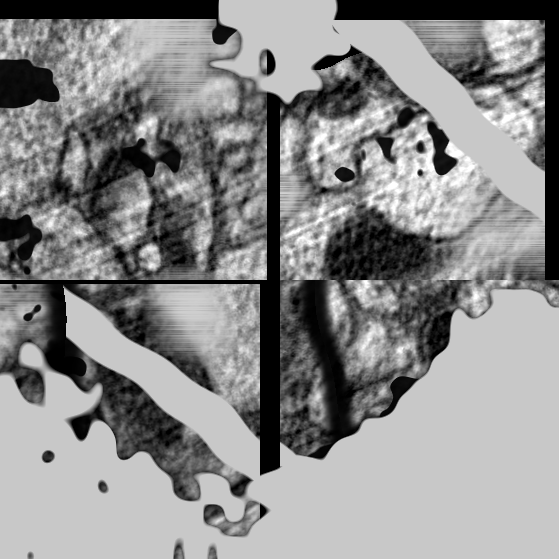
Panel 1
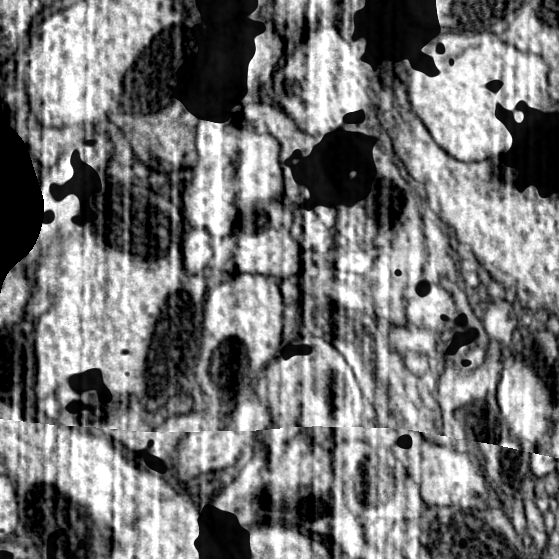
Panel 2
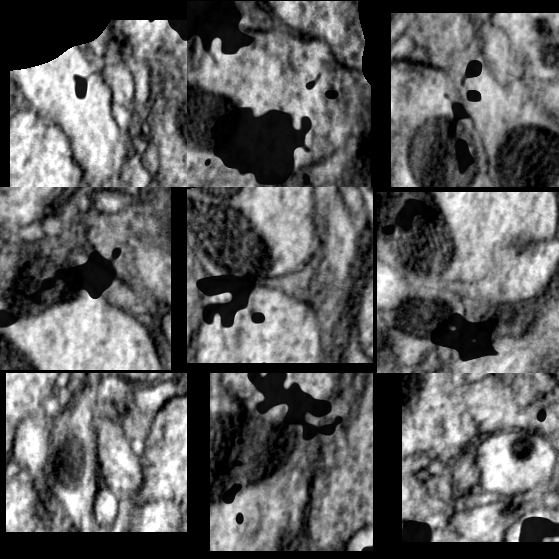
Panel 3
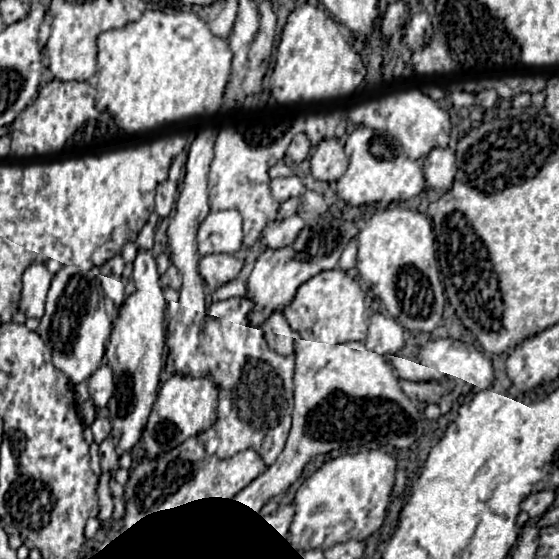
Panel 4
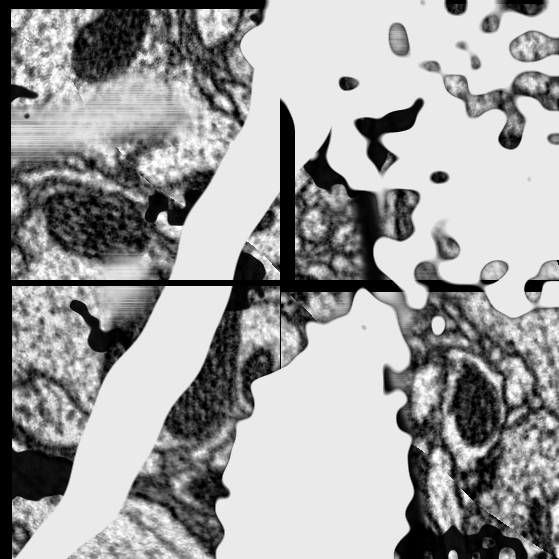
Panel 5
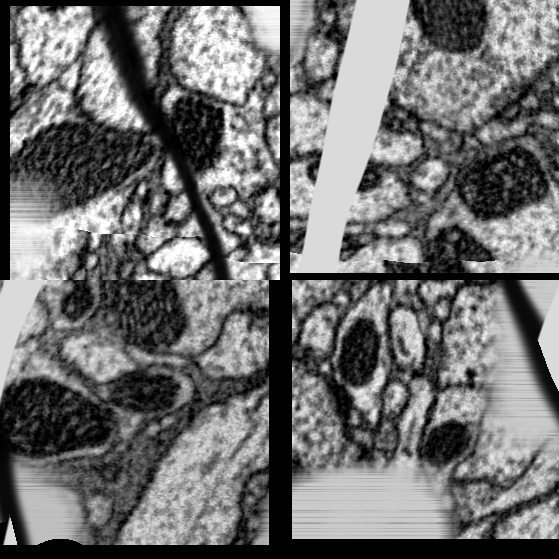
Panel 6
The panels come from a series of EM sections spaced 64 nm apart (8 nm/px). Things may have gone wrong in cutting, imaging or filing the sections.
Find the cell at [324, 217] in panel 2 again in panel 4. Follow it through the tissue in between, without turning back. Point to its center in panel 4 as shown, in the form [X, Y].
[299, 148]

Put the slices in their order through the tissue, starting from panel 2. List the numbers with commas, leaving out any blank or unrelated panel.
2, 1, 4, 5, 6, 3

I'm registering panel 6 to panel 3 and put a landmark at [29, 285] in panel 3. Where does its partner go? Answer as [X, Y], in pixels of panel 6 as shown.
[492, 187]

